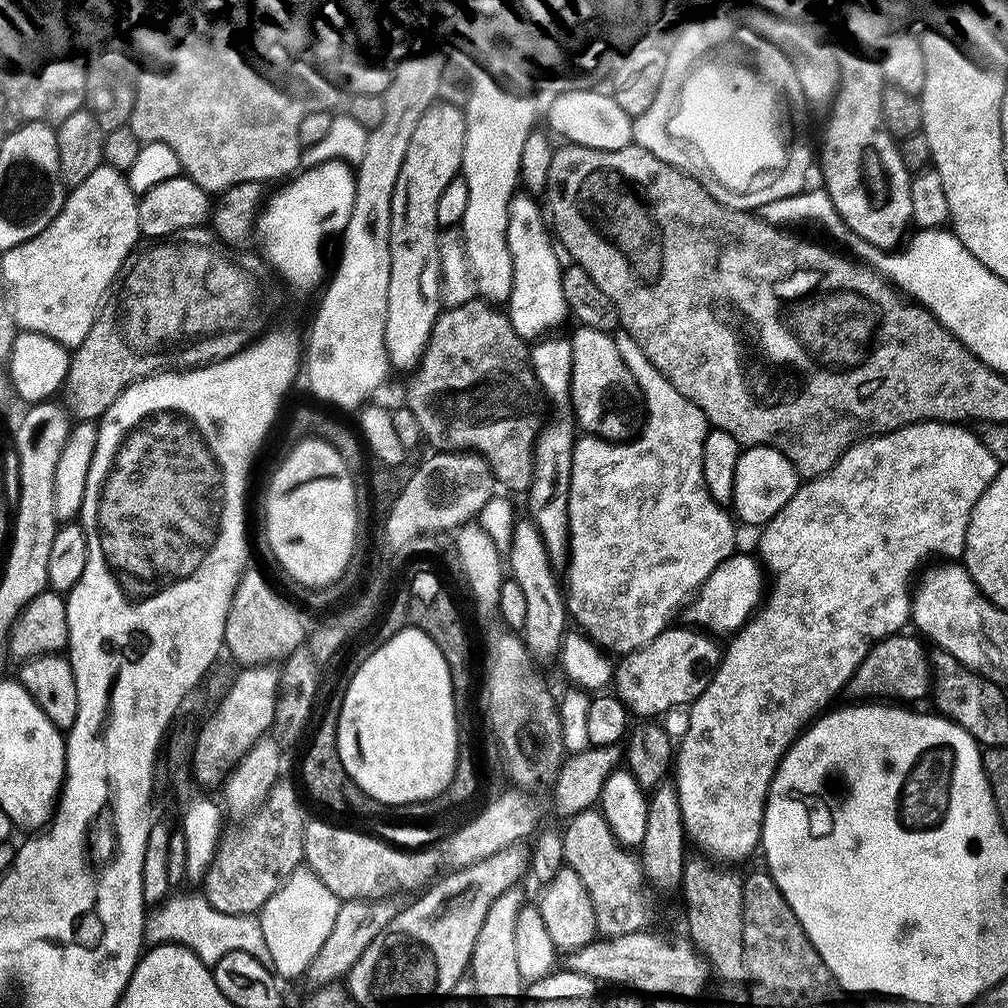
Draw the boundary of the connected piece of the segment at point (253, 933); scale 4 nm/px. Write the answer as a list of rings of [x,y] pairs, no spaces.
[[[203,895],[176,896],[164,901],[151,913],[146,924],[146,936],[153,945],[180,944],[189,948],[203,964],[215,966],[228,954],[241,951],[253,955],[258,962],[269,969],[274,969],[274,958],[266,946],[266,934],[262,934],[259,919],[253,916],[235,916],[222,914],[214,909]]]

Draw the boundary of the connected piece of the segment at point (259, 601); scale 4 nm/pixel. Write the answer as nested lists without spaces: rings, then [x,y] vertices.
[[[245,571],[234,602],[230,606],[230,616],[226,618],[226,638],[224,647],[227,655],[232,655],[245,669],[260,665],[275,665],[285,657],[305,645],[309,637],[309,627],[302,624],[303,613],[288,600],[283,600],[268,585],[268,580],[260,572]]]

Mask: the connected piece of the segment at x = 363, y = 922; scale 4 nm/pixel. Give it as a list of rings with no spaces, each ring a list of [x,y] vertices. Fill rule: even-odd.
[[[386,898],[379,901],[367,901],[367,900],[352,900],[345,901],[339,910],[338,919],[334,924],[334,931],[330,934],[330,938],[327,939],[326,944],[317,958],[311,964],[311,968],[307,974],[307,981],[314,984],[316,988],[328,988],[335,985],[340,979],[345,979],[352,971],[353,966],[357,964],[362,958],[362,954],[369,948],[370,943],[374,942],[375,938],[378,938],[379,934],[382,934],[384,929],[396,918],[400,911],[399,904],[394,903],[393,899]]]

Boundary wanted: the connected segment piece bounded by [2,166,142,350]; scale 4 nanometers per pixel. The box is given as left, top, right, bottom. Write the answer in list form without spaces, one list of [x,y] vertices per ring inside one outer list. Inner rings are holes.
[[[107,166],[94,170],[94,174],[90,174],[82,186],[67,193],[62,214],[58,214],[58,218],[54,218],[54,222],[50,222],[50,226],[38,234],[38,238],[3,253],[3,283],[10,293],[17,329],[42,334],[69,350],[83,348],[90,330],[94,330],[96,317],[100,315],[106,297],[133,259],[132,251],[141,240],[140,205],[129,177]]]

